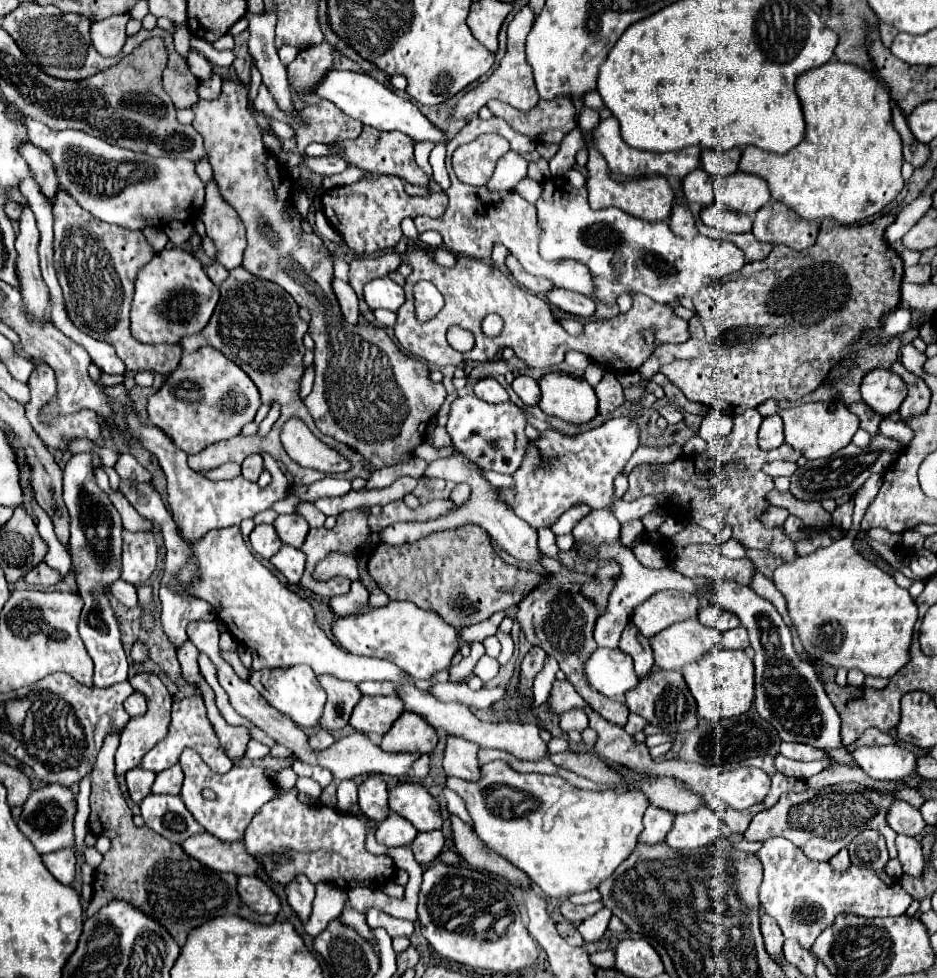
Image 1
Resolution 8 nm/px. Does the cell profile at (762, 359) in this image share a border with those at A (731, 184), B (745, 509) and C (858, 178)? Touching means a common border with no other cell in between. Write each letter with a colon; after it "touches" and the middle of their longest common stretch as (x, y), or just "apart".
A: apart
B: touches (744, 411)
C: touches (838, 221)

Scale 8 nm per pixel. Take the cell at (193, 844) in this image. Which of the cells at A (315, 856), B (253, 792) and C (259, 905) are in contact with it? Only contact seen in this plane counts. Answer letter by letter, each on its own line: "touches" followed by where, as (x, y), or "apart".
A: touches (250, 853)
B: touches (220, 839)
C: touches (247, 874)

